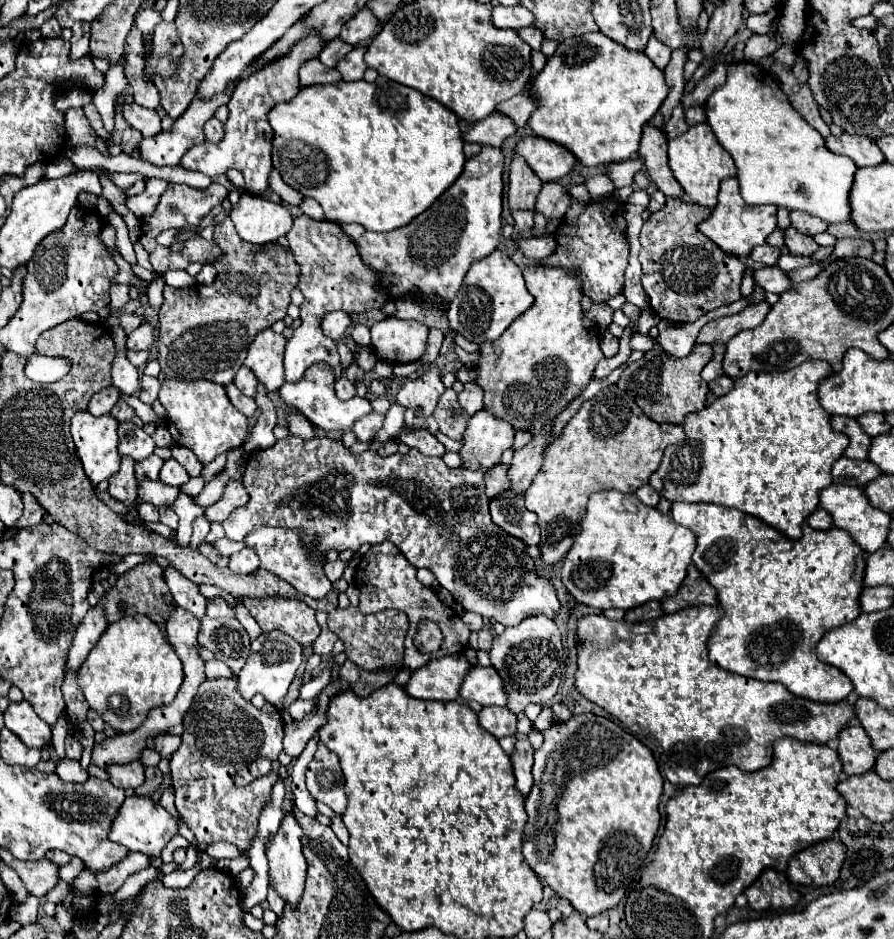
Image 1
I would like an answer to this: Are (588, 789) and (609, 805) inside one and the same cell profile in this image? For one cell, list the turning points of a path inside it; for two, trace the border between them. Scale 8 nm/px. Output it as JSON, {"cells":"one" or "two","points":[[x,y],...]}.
{"cells":"one","points":[[599,800]]}

